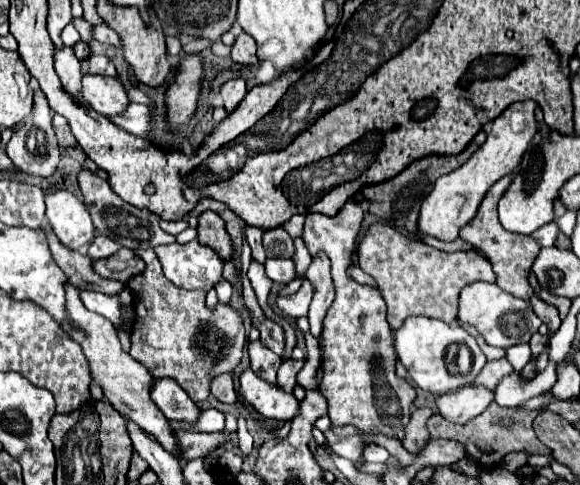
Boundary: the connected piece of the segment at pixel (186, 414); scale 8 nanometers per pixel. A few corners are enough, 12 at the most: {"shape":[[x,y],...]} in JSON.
{"shape":[[155,379],[151,399],[169,421],[191,425],[197,403],[173,379]]}

